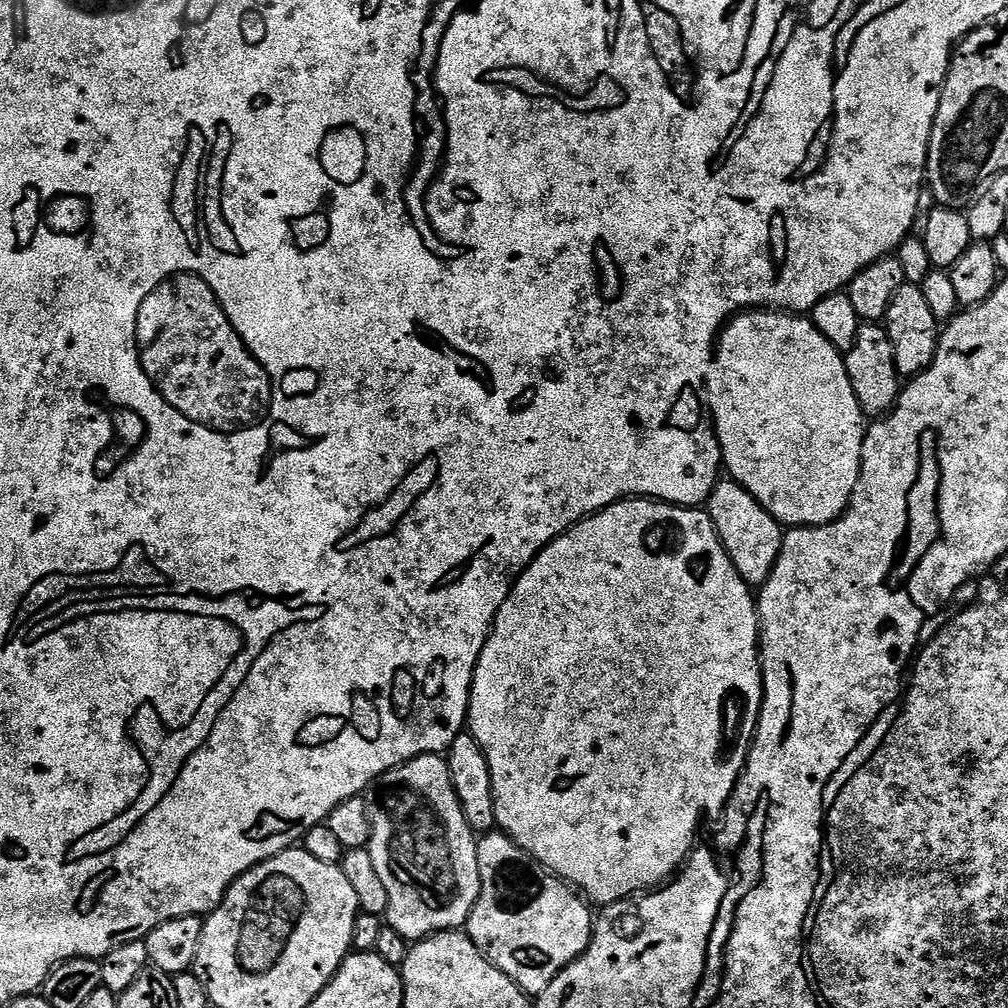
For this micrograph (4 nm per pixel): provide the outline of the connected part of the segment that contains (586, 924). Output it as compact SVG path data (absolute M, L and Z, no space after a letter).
M499 830L481 835L476 842L476 853L480 893L466 925L468 937L490 963L502 970L502 974L506 974L529 997L535 998L554 982L554 978L558 978L563 968L574 963L588 948L594 927L593 909L577 889L542 867Z

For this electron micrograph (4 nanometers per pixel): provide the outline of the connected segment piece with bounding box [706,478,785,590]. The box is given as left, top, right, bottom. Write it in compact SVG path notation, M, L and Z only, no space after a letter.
M731 478L721 479L716 485L712 497L706 502L706 511L714 522L724 549L728 551L730 562L734 562L734 570L738 570L749 588L760 589L770 578L774 562L778 562L785 529L742 485Z

